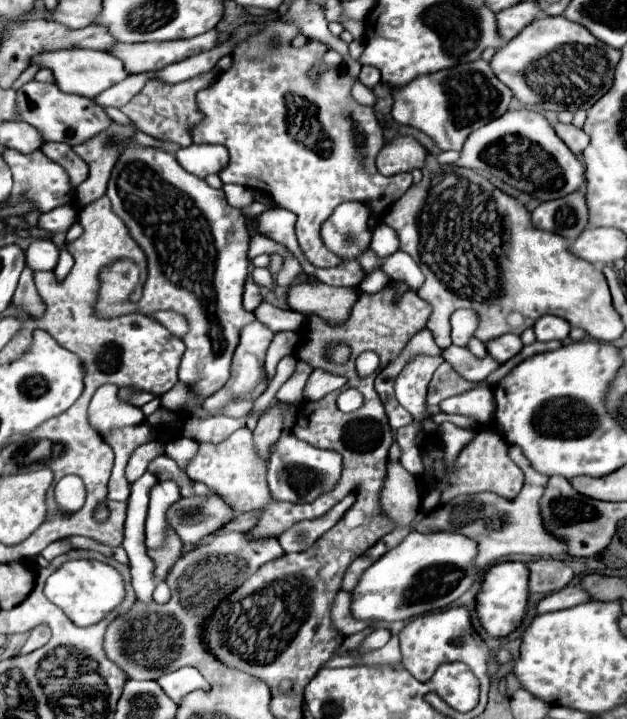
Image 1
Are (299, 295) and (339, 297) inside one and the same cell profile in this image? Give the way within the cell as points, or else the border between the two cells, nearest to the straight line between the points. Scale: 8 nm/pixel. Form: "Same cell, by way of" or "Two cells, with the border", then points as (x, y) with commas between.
Same cell, by way of (314, 299)

